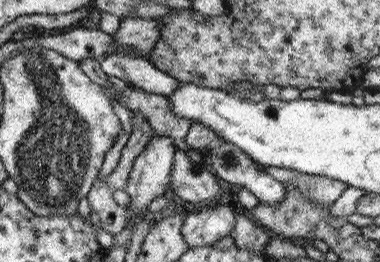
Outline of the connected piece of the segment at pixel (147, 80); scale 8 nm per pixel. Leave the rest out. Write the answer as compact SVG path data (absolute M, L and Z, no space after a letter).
M110 53L101 60L104 73L122 79L128 85L151 94L167 96L179 82L144 58L122 53Z

